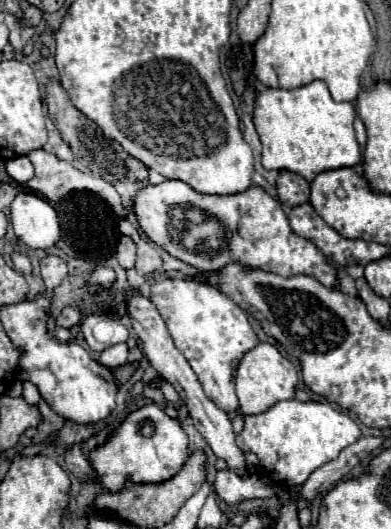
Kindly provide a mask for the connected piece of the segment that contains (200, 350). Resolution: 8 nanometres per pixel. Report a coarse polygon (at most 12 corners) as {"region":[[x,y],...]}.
{"region":[[206,282],[150,286],[206,396],[238,410],[234,374],[258,336]]}

